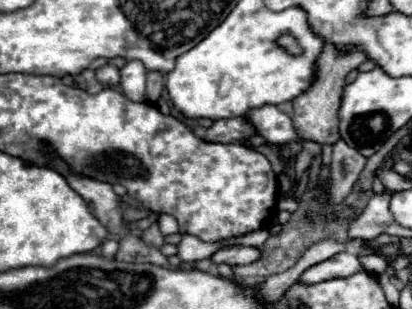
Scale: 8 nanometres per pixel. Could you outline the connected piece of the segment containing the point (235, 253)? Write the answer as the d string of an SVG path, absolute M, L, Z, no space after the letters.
M230 245L224 249L218 249L212 255L214 263L228 263L228 265L250 265L260 259L260 249L256 247L244 247L244 245Z

